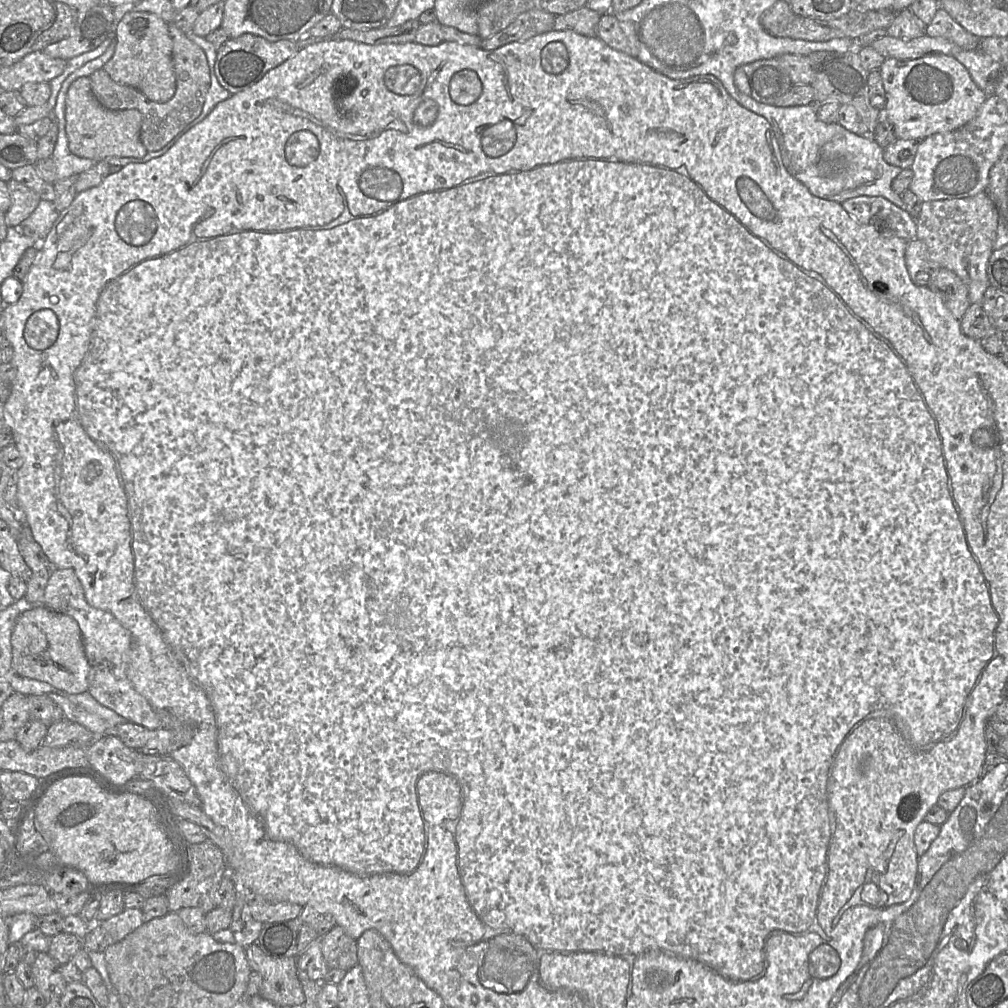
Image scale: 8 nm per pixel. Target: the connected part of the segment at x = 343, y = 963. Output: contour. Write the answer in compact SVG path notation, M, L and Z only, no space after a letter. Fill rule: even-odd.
M335 926L328 933L320 936L321 950L330 969L350 970L358 964L357 940L346 931Z

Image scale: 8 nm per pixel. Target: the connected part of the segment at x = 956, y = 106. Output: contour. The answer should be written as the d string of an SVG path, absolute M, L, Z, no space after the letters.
M929 55L914 60L887 58L880 66L879 71L881 73L886 92L886 106L884 108L884 115L892 123L896 137L899 139L924 139L932 134L956 130L973 119L980 110L982 104L987 99L986 93L975 84L968 70L960 62L958 62L954 56Z

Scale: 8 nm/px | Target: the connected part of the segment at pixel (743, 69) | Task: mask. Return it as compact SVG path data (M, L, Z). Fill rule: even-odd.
M778 57L739 66L734 72L734 82L742 93L769 105L774 104L793 85Z

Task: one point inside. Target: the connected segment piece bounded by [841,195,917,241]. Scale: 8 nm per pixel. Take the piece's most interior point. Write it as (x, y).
(877, 211)

